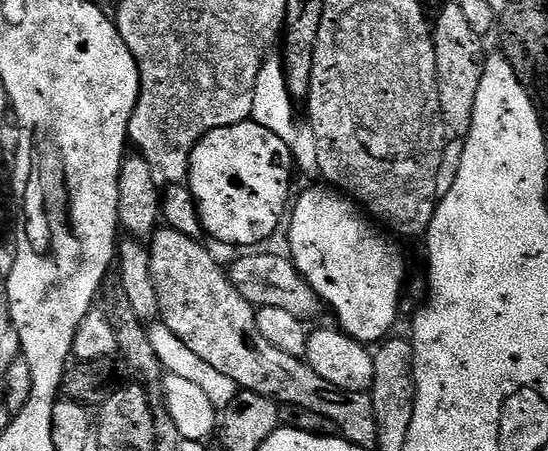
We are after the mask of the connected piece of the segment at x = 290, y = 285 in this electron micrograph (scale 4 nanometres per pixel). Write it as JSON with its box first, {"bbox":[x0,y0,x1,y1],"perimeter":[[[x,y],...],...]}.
{"bbox":[227,252,323,320],"perimeter":[[[245,252],[242,258],[234,260],[227,266],[231,284],[255,308],[283,308],[283,312],[291,312],[291,316],[302,320],[310,320],[323,310],[320,296],[307,284],[305,277],[297,271],[292,258],[281,254],[257,254],[261,252]]]}

